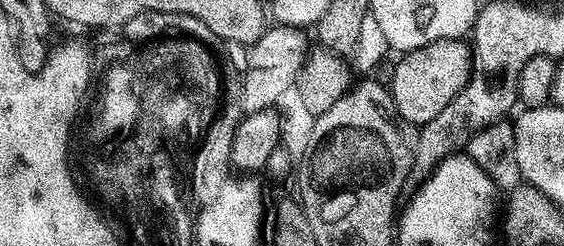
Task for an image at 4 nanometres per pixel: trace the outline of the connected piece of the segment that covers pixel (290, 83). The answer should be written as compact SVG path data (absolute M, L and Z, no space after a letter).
M278 23L270 25L255 43L248 45L244 55L248 70L242 98L246 113L276 105L285 93L292 91L311 46L307 34L308 31L302 27Z

